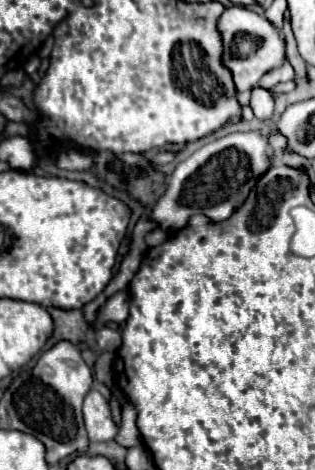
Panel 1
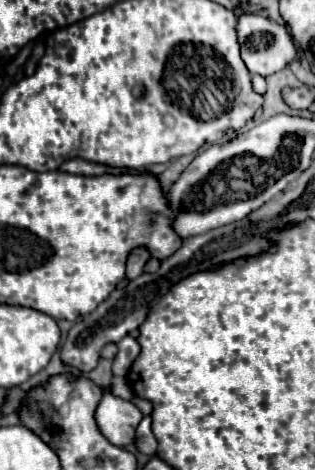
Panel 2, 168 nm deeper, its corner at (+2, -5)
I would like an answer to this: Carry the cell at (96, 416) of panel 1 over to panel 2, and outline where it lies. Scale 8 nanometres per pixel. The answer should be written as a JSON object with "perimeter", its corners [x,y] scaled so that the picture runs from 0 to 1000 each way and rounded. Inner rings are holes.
{"perimeter":[[[333,834],[321,860],[308,864],[302,889],[321,923],[352,945],[410,949],[429,940],[429,915],[454,894],[454,881],[422,855],[371,847],[352,834]]]}

